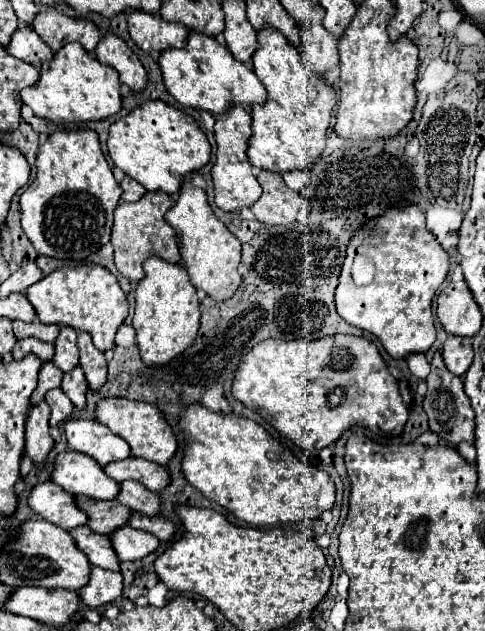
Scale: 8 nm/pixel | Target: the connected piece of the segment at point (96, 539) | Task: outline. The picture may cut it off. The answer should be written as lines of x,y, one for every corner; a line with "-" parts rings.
80,525
70,531
76,547
88,557
88,561
96,567
118,571
118,557
112,549
108,535
98,535
90,531
86,525

